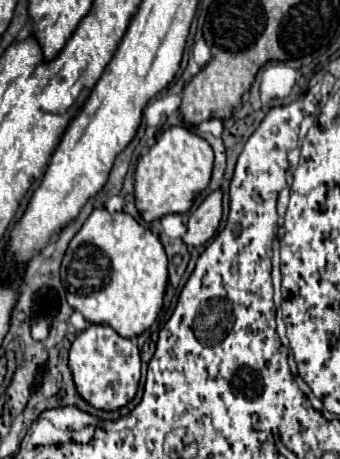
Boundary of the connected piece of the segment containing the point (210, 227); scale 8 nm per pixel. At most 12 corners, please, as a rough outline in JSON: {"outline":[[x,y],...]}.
{"outline":[[212,191],[188,219],[182,237],[200,247],[216,235],[222,191]]}

